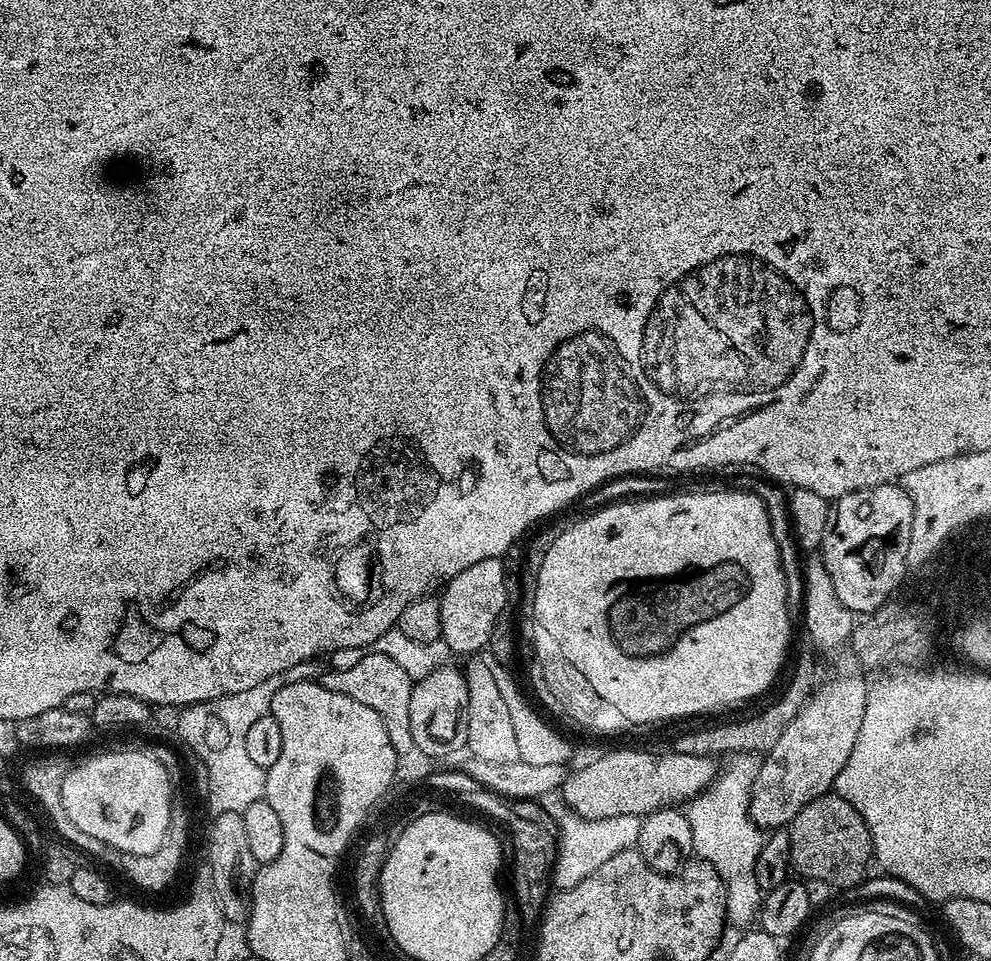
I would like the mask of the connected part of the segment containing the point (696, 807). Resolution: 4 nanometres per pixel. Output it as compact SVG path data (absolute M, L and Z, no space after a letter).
M740 754L729 760L732 761L719 769L718 775L704 791L687 801L686 815L695 855L714 866L726 886L727 923L744 930L751 925L748 924L751 920L753 923L757 919L762 899L756 881L756 859L762 843L762 832L748 816L748 803L752 797L758 764L748 754Z

